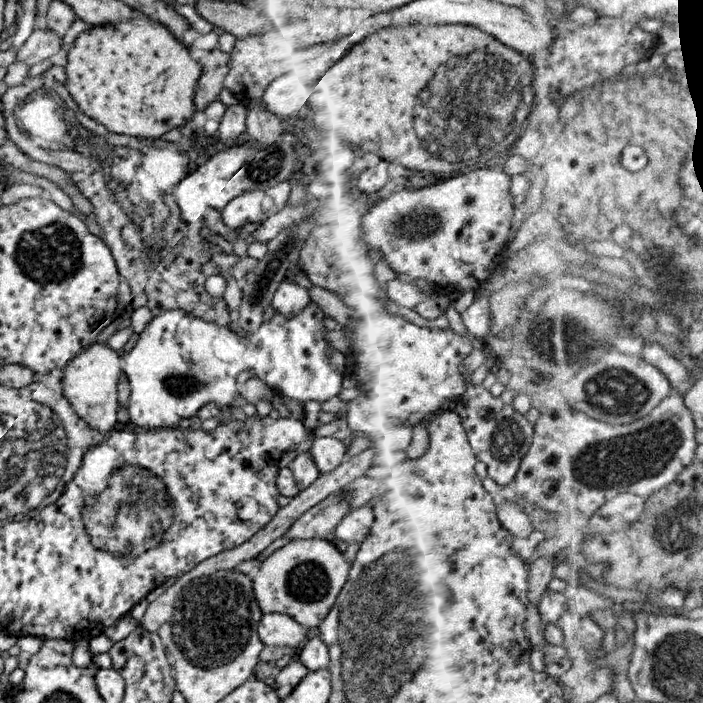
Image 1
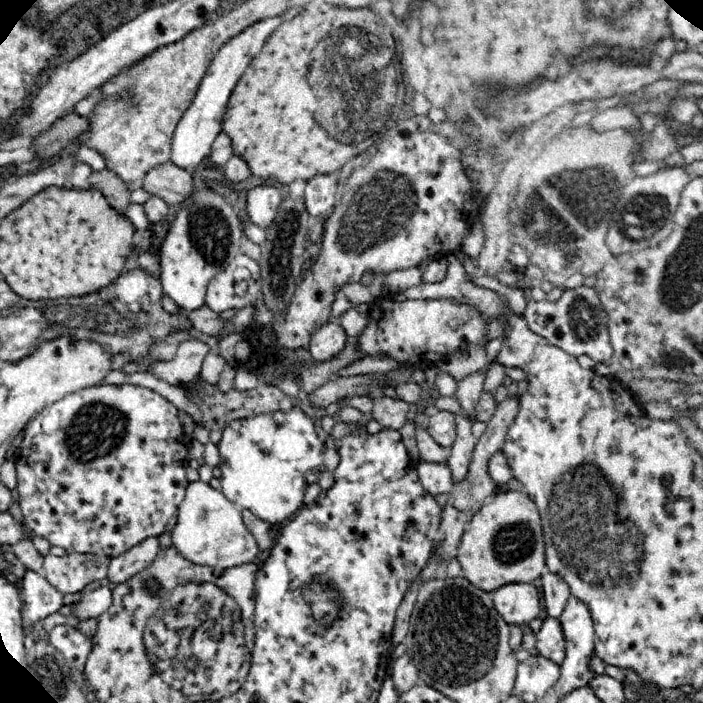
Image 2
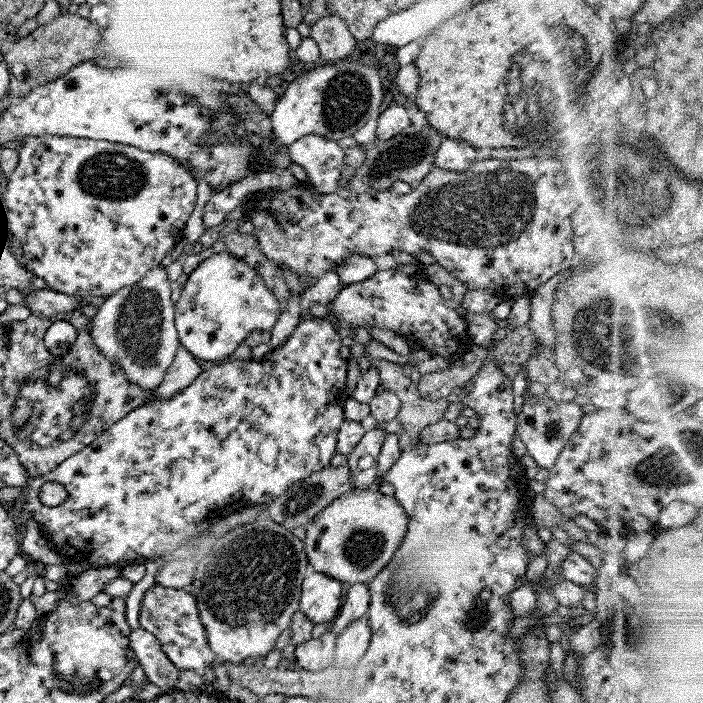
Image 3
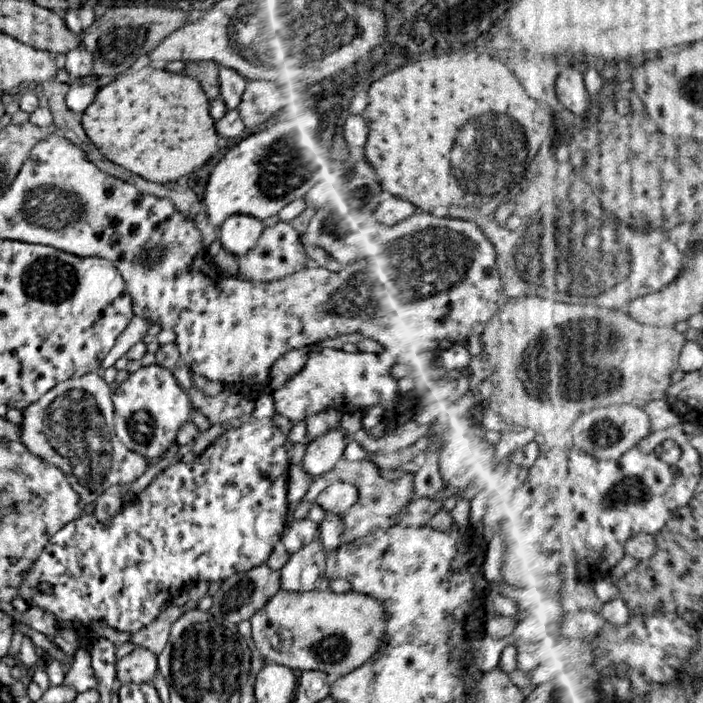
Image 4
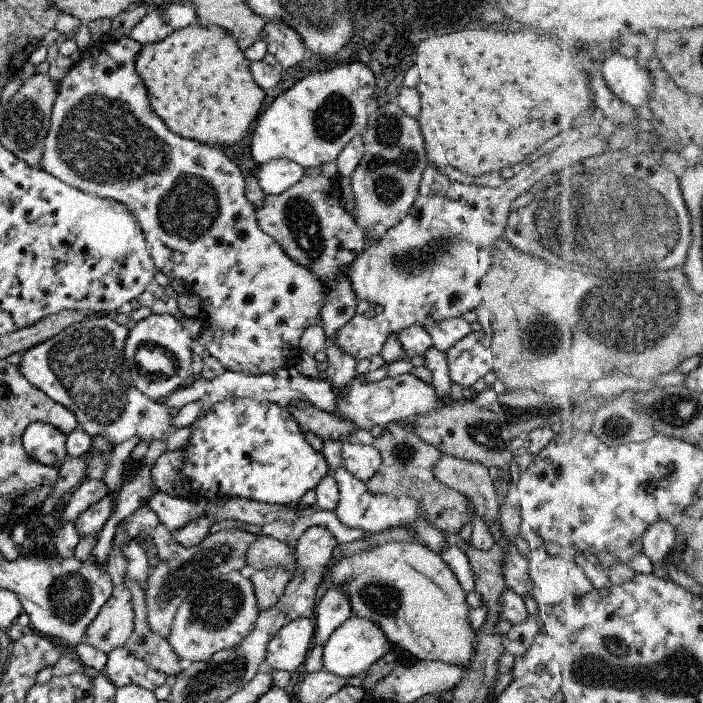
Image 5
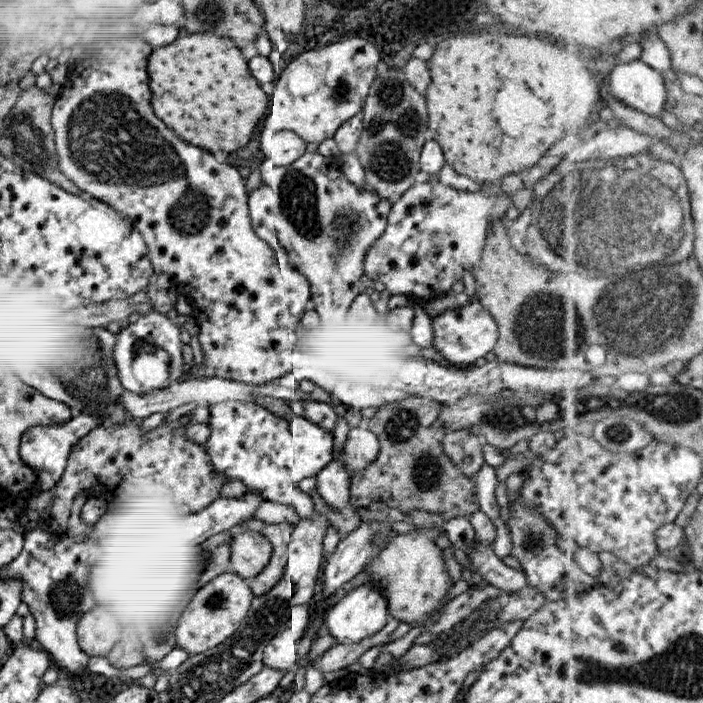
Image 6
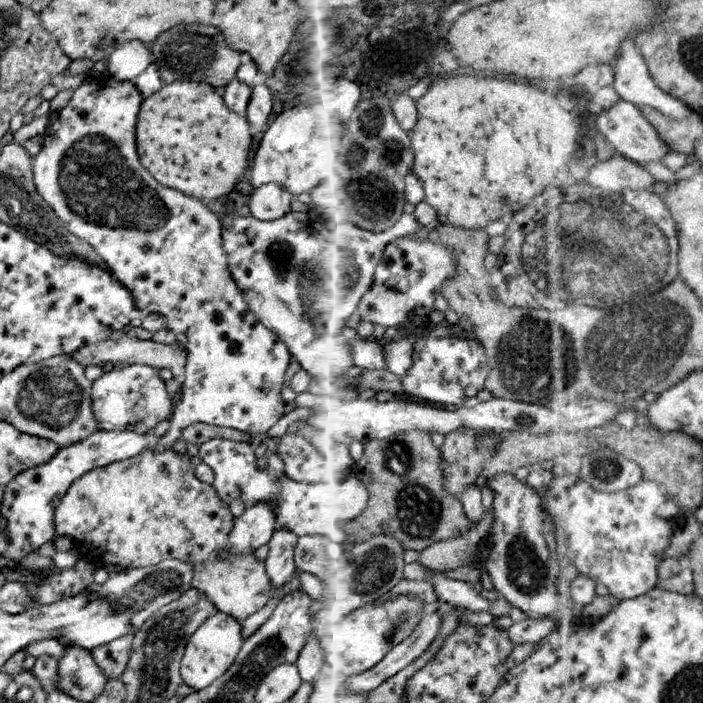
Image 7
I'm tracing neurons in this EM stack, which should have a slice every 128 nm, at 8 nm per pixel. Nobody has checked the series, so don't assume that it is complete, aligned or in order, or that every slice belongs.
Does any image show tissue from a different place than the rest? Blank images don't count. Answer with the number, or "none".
none

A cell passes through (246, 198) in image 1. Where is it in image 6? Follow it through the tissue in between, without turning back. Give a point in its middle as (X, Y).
(281, 149)

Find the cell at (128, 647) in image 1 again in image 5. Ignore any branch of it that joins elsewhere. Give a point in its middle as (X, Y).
(125, 669)

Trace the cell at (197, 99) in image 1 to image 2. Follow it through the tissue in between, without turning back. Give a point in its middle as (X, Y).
(107, 181)

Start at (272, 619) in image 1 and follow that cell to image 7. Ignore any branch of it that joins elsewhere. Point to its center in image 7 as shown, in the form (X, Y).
(277, 687)

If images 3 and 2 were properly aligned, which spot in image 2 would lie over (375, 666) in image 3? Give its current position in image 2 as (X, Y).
(612, 614)

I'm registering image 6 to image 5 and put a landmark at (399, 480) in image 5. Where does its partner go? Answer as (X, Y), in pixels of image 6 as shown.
(396, 460)

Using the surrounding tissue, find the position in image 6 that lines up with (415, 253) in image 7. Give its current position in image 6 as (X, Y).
(430, 214)

